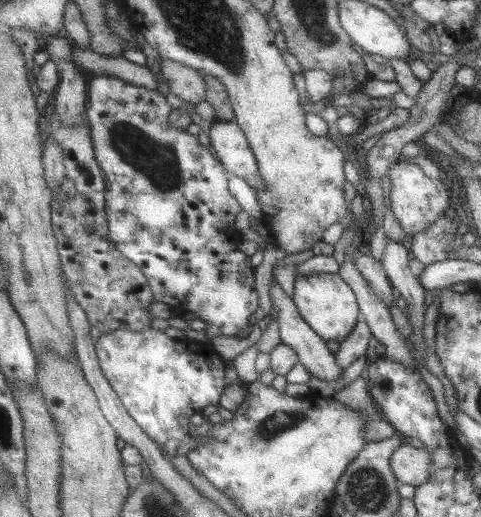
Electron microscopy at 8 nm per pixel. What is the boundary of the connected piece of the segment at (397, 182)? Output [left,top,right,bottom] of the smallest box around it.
[386,160,450,241]

